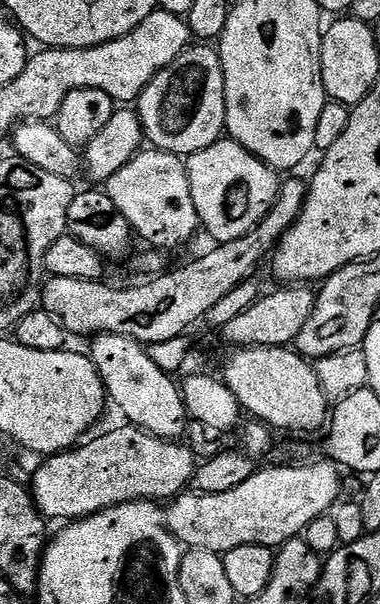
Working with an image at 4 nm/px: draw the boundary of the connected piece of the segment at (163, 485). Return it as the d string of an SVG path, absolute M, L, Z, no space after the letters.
M134 425L122 426L96 439L88 438L70 451L46 456L40 462L43 464L36 469L29 490L44 519L85 519L122 503L170 501L188 490L197 468L189 448L178 447L178 442L169 439L158 439Z

